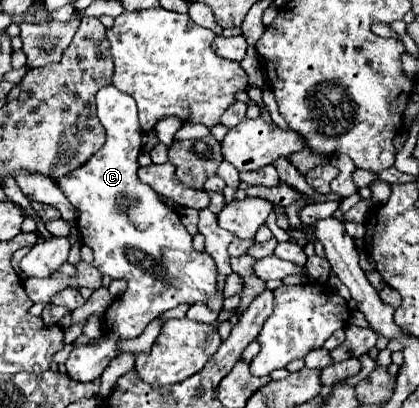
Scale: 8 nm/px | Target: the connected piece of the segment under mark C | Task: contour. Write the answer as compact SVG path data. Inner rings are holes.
M107 85L101 87L95 95L97 101L97 117L101 119L101 125L105 127L107 141L105 145L79 169L73 173L59 177L57 185L65 193L65 197L71 201L71 205L77 209L77 229L83 237L83 243L89 245L95 253L93 265L103 273L111 275L113 279L127 279L127 291L121 295L121 301L113 301L111 307L105 311L105 337L99 343L89 343L89 345L77 345L73 347L65 367L67 373L73 381L95 381L97 377L103 375L103 371L109 367L109 363L121 355L117 343L135 339L139 337L145 327L159 317L161 313L177 307L179 303L199 303L215 295L215 279L217 279L217 269L213 265L213 259L209 253L199 253L191 245L191 235L185 231L179 215L163 205L159 201L159 195L145 183L139 181L137 177L138 157L141 153L141 127L139 127L139 117L137 117L137 107L133 97L127 93L121 93L117 87Z

